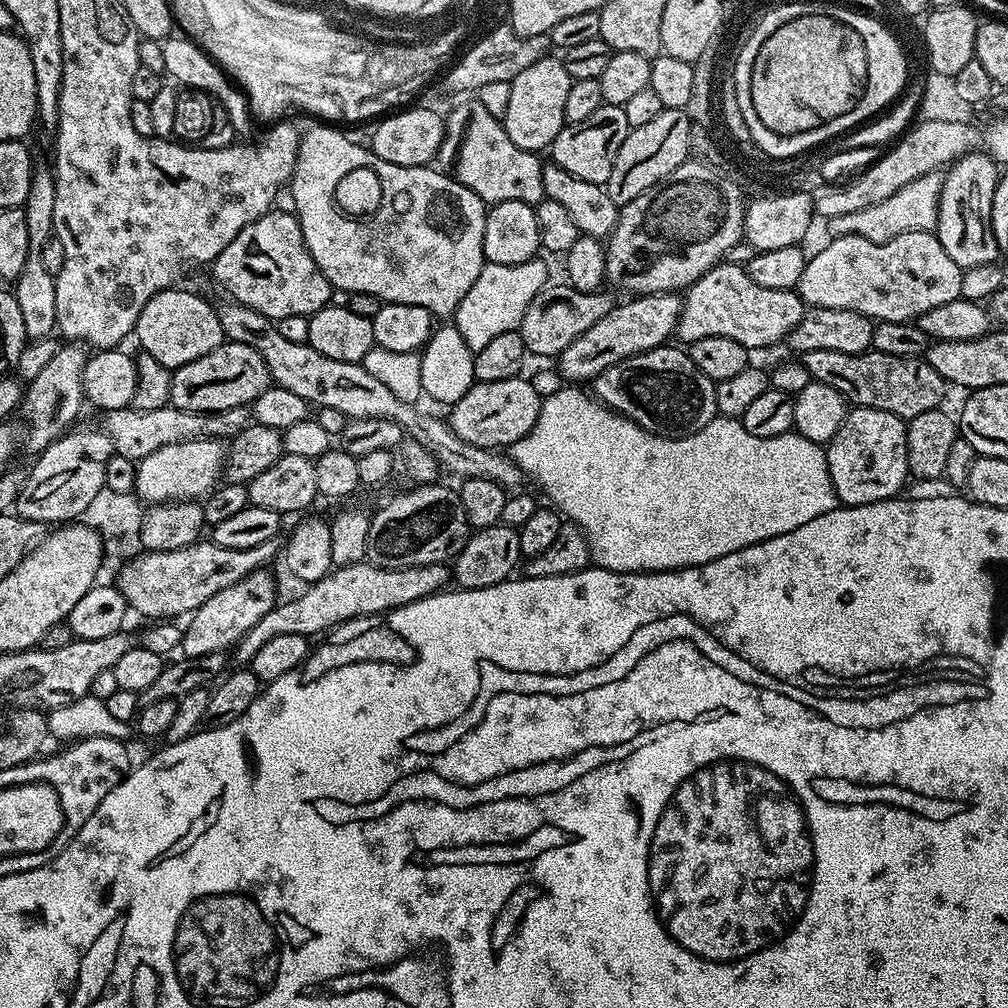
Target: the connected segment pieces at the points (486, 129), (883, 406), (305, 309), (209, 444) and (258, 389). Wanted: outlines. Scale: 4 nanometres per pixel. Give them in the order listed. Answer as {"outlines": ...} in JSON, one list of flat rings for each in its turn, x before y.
{"outlines":[[[472,102,458,105,443,119,444,137,435,163,462,186,474,190,485,205,526,202,535,206,545,199,541,157,514,146,514,142,510,142,510,134,506,134,501,117,490,114,486,106]],[[810,350,799,353,798,360,809,371,812,380,822,382,826,386,834,386,834,390,838,390,838,394,842,394,849,405,857,408,886,410,907,422,918,414,926,414,926,410,934,410,943,405,946,381,940,377,938,370,934,370,934,366,928,364,927,359,919,356,895,356,875,350,859,352,851,356,842,354,842,350]],[[268,212,262,218,250,222,236,235,234,242,218,254,218,258,212,261,210,271,216,275,216,280,229,292,231,299,237,304,245,304,254,310,258,310,269,320,275,322,291,316,313,316,322,308,329,307,328,292,330,285,327,278,318,270,314,258,304,241,302,226,295,215,290,212]],[[219,439,188,440,162,446,162,450,154,450,154,454,137,463,135,495,148,500,144,502,149,505,163,504,165,500,199,501,217,487,225,455,225,445]],[[225,342,210,354,175,369,170,382,170,404,182,411,231,413,231,408,251,405,272,384,272,375,258,350]]]}

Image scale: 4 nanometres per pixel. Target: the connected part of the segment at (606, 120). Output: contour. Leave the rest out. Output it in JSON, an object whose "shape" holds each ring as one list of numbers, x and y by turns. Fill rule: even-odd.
{"shape":[[603,103,598,110,594,110,594,114,590,114,590,118,573,124,565,123,564,129,556,135,552,143,551,163,562,166,562,170,574,174,574,178,582,178,582,182,607,185,610,170,614,170,614,158,629,131,623,107]]}

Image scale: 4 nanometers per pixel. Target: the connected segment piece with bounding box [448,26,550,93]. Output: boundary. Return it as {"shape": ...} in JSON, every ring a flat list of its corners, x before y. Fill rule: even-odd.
{"shape":[[499,26,492,32,475,41,472,48,448,72,448,88,452,92,475,93,490,82,511,82,515,76,522,74,526,66,534,66,542,57,549,55,549,33,519,36,511,26]]}

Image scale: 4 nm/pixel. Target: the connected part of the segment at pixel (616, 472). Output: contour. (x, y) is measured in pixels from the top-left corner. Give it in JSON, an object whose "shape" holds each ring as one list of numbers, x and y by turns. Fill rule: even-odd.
{"shape":[[564,386,557,392,545,395,540,402,538,422,518,442,510,446,510,458,520,467,521,473,528,476,549,496,557,512,563,514,571,523,576,524,588,537,588,549,592,555,591,563,598,568,611,572,670,572,678,568,693,568,706,562,714,562,726,554,734,554,751,544,757,544,771,536,786,534,814,522,822,514,832,512,838,507,836,491,828,469,828,453,823,447,810,442,793,430,778,434,774,438,758,438,744,429,739,419,731,416,716,415,705,428,689,436,659,436,642,426,638,426,630,417,604,407,595,396,584,392,580,386]]}

